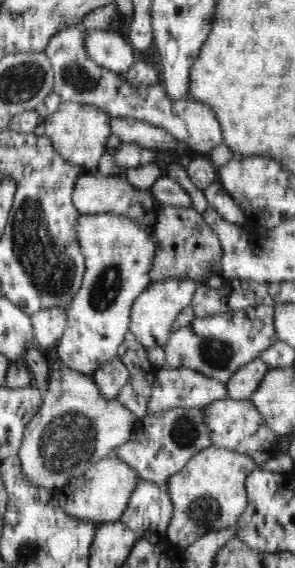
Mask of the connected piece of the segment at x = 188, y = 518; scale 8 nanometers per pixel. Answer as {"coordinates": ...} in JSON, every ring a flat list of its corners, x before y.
{"coordinates":[[214,444,193,454,166,483,173,508,165,537,173,544,187,547,212,531,234,527,248,504,244,480,256,468,259,465,252,457]]}

